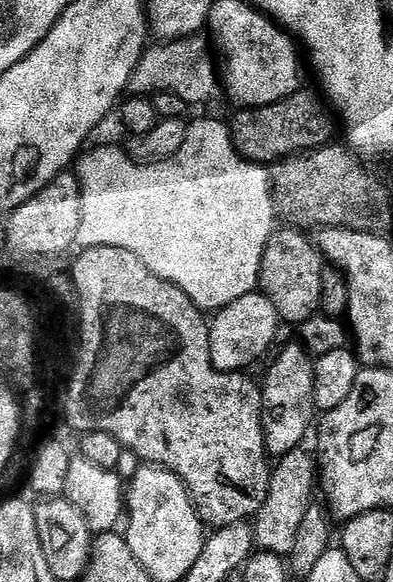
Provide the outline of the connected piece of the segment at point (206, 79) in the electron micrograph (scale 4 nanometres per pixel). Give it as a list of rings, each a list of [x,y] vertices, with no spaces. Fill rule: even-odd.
[[[200,36],[176,38],[173,42],[162,42],[145,49],[132,73],[131,93],[136,96],[152,96],[155,95],[155,90],[161,90],[162,93],[173,94],[192,106],[210,101],[222,90],[222,86],[218,81],[217,67],[216,70],[212,67],[213,55],[210,53],[209,43],[205,39],[204,43],[202,39]]]

